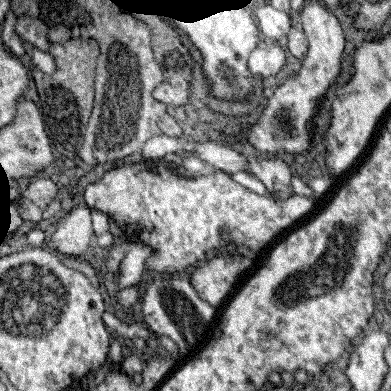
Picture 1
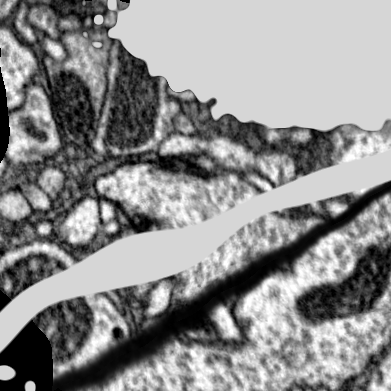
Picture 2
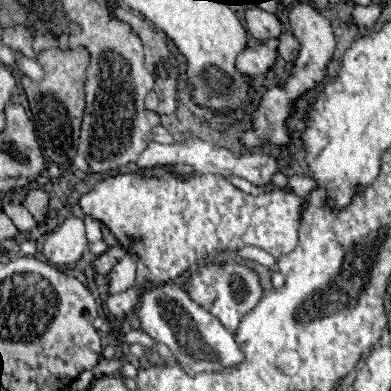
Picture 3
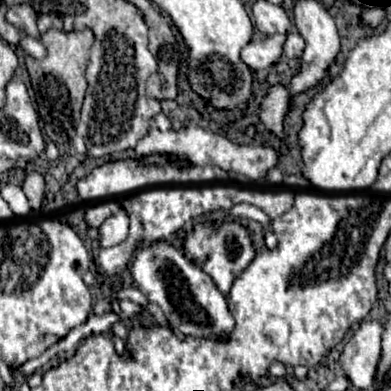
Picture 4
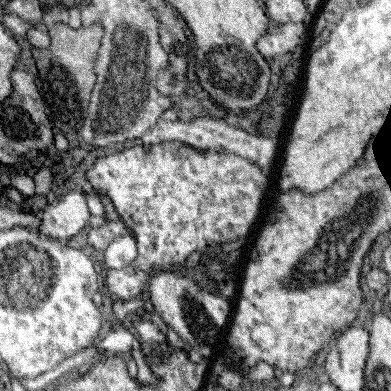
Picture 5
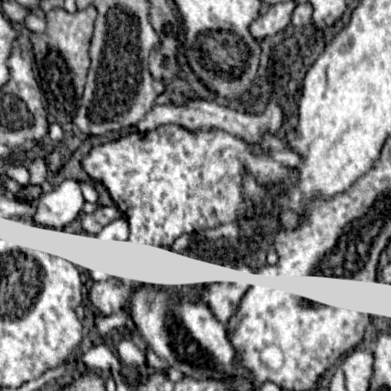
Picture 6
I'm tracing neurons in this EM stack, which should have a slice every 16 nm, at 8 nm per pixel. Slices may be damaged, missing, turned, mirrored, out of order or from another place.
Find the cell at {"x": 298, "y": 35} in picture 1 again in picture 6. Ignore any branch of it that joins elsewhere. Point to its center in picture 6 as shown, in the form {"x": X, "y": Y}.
{"x": 302, "y": 17}

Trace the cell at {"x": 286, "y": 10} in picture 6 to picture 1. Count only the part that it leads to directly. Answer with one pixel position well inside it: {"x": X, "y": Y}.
{"x": 267, "y": 60}

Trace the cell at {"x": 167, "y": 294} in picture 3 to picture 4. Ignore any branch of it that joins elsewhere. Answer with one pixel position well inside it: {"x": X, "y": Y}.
{"x": 189, "y": 299}

